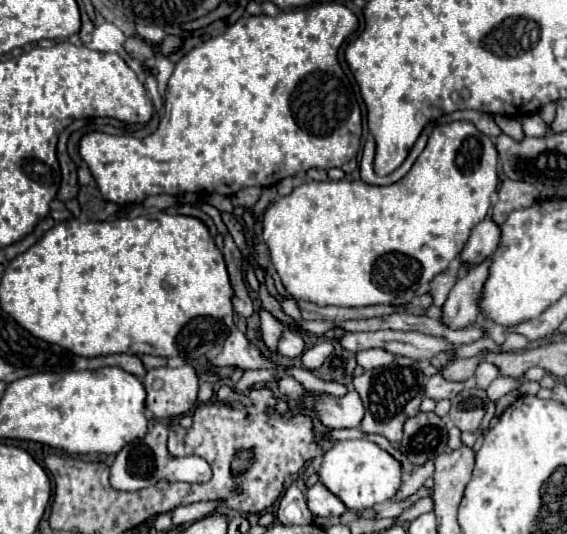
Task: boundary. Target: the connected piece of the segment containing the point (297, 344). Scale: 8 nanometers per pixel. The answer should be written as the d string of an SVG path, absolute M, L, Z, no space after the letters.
M284 329L280 343L278 343L278 353L282 353L284 357L298 357L304 353L304 339L300 337L300 333L288 331Z

